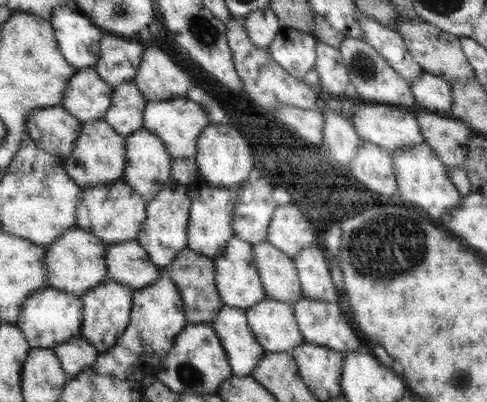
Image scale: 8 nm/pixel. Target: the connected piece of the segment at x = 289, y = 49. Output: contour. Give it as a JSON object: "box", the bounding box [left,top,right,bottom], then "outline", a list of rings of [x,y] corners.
{"box":[267,25,317,80],"outline":[[[282,25],[267,51],[287,73],[302,80],[308,70],[315,68],[317,41],[303,30]]]}

